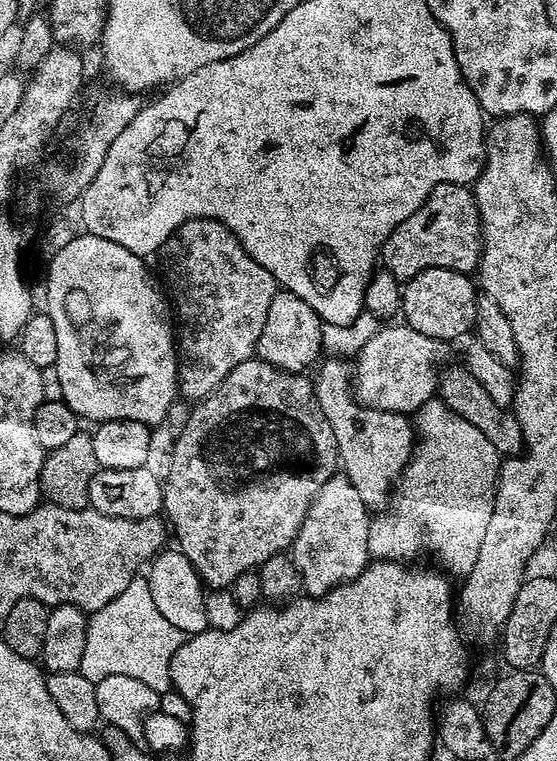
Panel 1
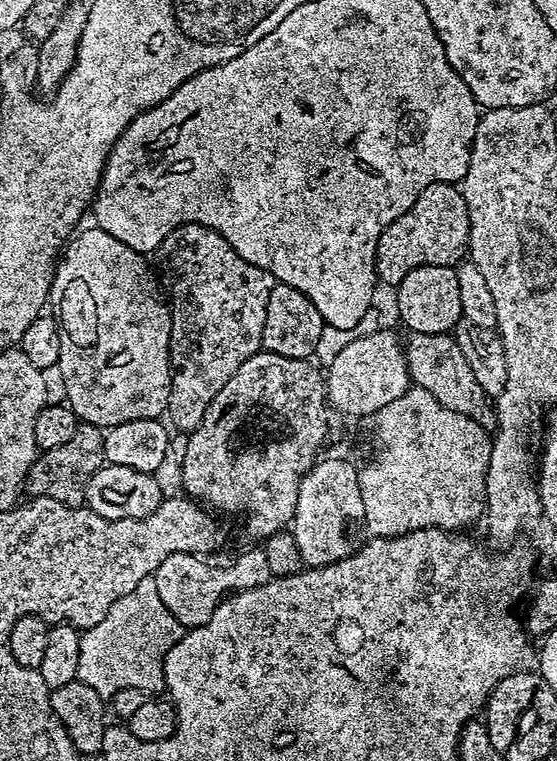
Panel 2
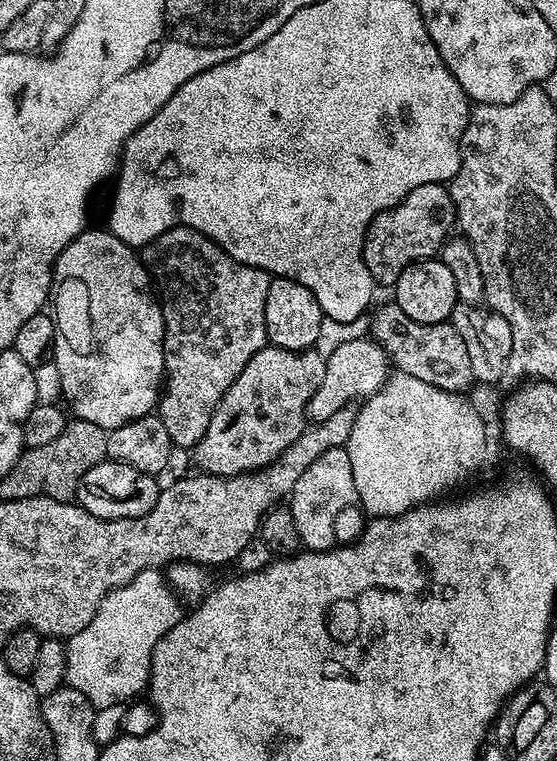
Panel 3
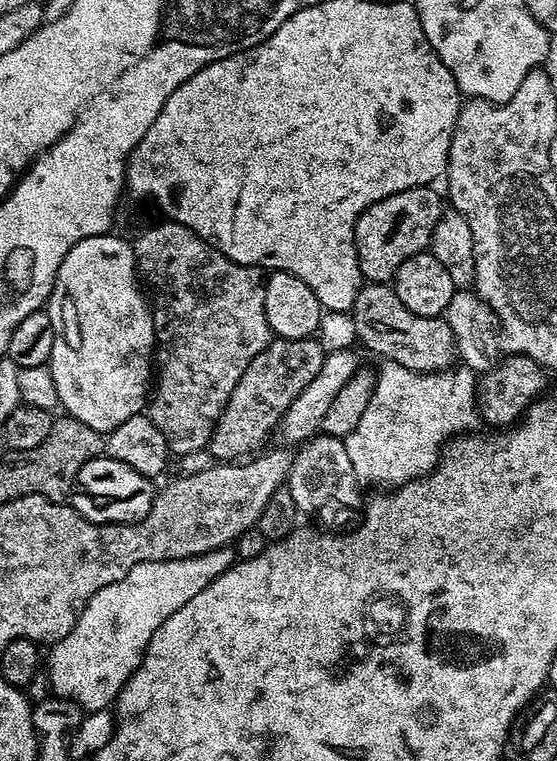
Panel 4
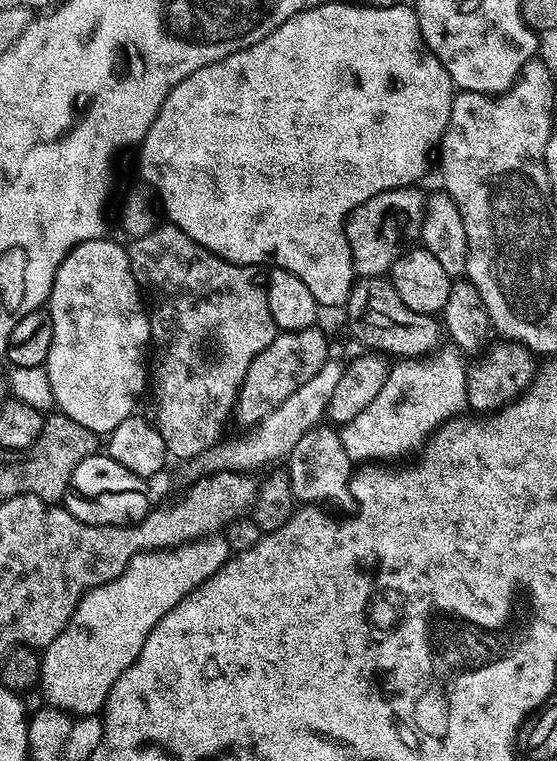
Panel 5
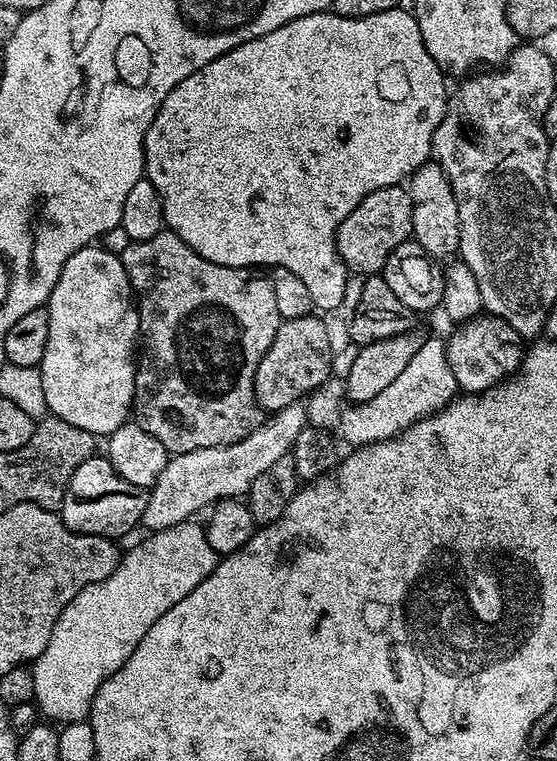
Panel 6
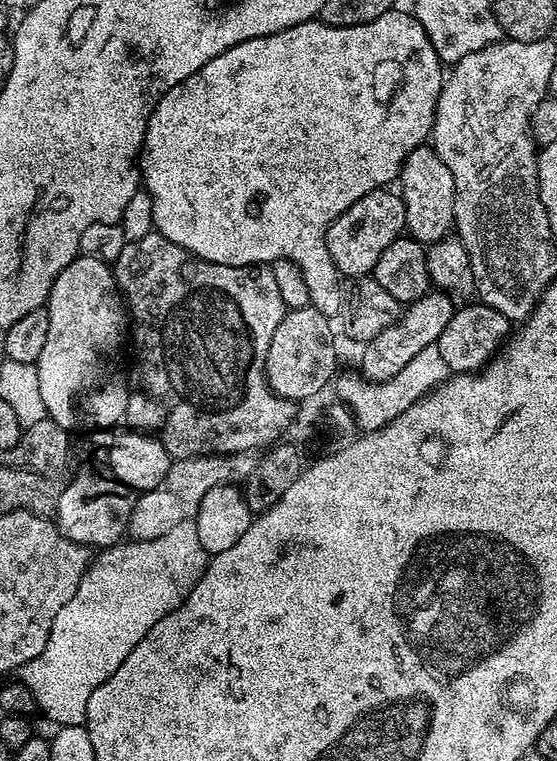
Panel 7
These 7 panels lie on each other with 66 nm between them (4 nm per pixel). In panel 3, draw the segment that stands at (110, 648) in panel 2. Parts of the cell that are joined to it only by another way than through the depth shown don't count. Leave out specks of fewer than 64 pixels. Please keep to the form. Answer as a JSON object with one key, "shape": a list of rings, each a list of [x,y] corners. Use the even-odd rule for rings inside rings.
{"shape":[[[143,568],[130,582],[108,593],[90,618],[90,626],[67,637],[67,687],[86,694],[98,710],[139,697],[148,686],[154,646],[180,621],[179,603],[165,573],[156,568]]]}

